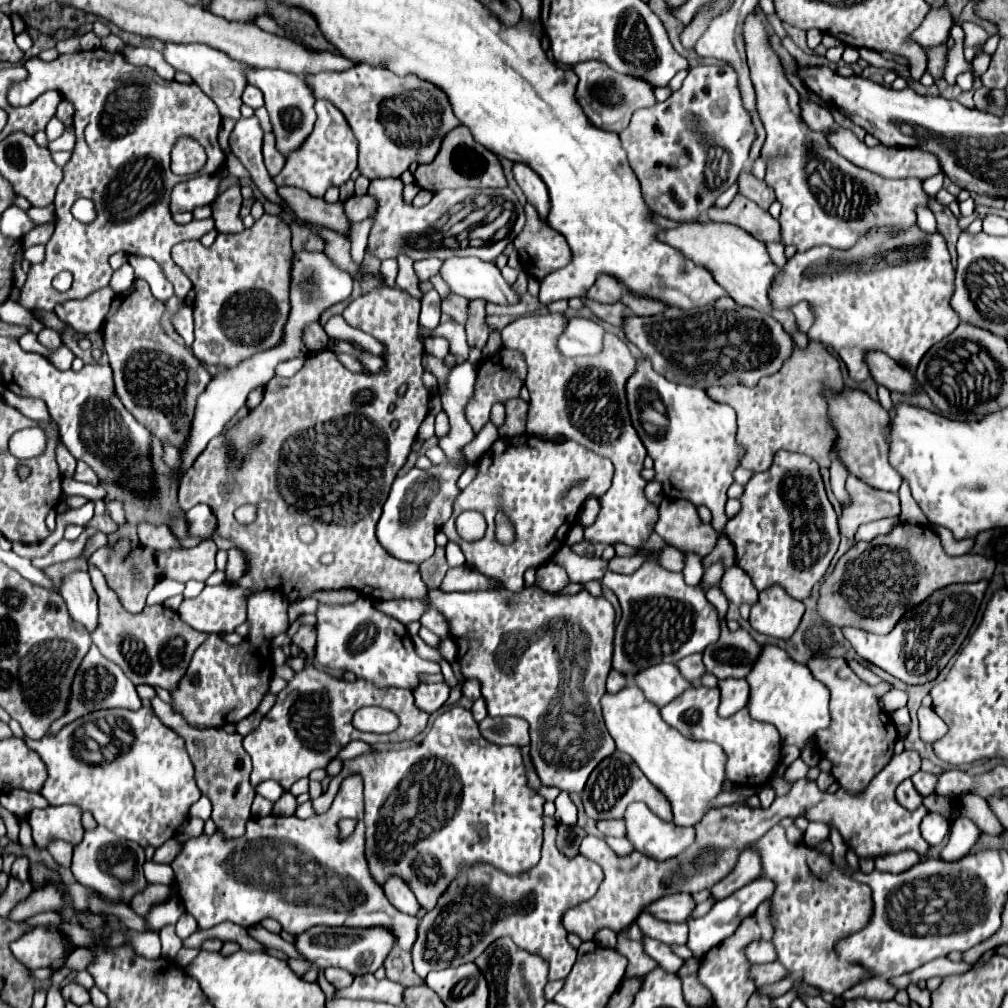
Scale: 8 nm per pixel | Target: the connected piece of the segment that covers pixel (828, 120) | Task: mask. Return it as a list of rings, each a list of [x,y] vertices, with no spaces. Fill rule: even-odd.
[[[808,98],[800,100],[800,110],[802,110],[802,120],[816,132],[826,132],[834,124],[830,110],[818,102],[812,102]]]

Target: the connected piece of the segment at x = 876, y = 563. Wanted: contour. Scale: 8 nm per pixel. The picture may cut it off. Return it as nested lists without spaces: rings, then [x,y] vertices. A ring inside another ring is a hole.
[[[900,522],[888,536],[852,544],[820,584],[818,614],[830,624],[860,628],[872,634],[888,634],[908,610],[946,584],[990,580],[994,562],[984,556],[948,556],[940,538],[918,524]]]

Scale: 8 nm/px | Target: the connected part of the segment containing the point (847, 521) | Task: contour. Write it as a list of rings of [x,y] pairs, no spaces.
[[[848,476],[846,490],[852,496],[852,504],[842,508],[842,516],[838,520],[840,532],[848,538],[856,534],[860,524],[880,520],[880,518],[898,518],[900,516],[900,498],[892,492],[876,490],[864,484],[856,476]]]

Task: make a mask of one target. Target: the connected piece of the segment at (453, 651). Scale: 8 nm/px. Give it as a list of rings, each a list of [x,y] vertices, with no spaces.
[[[448,638],[448,640],[442,640],[440,644],[440,652],[442,656],[448,660],[448,662],[454,662],[458,658],[458,647],[454,638]]]

